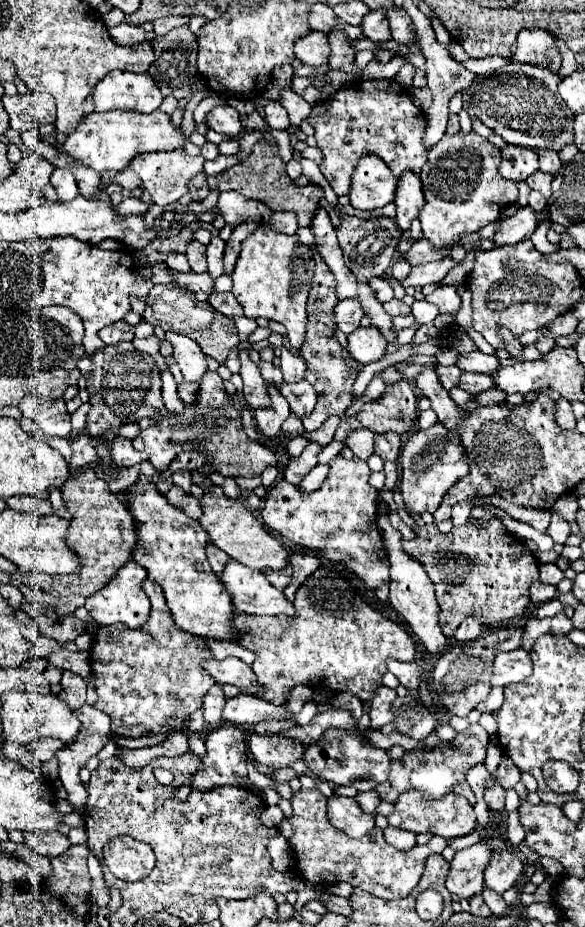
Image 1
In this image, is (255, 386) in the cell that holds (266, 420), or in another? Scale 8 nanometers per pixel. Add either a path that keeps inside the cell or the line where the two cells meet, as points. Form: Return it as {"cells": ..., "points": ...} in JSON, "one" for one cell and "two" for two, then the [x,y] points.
{"cells":"two","points":[[253,411],[257,409],[267,408],[270,405],[270,395],[267,389],[269,385]]}

